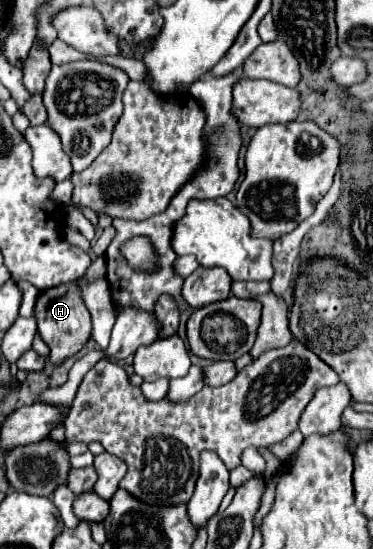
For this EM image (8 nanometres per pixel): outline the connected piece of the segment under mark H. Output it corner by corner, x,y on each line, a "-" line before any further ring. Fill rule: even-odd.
98,257
90,267
88,273
84,277
80,277
80,281
72,281
72,285
58,285
56,289
46,289
44,293
38,295
36,307
34,307
34,317
38,323
38,333
42,335
42,339
48,343
50,347
50,359
52,363
60,363
66,357
76,355
90,339
90,313
84,305
82,299
82,289
80,283
92,283
96,279
104,279
106,277
106,259

